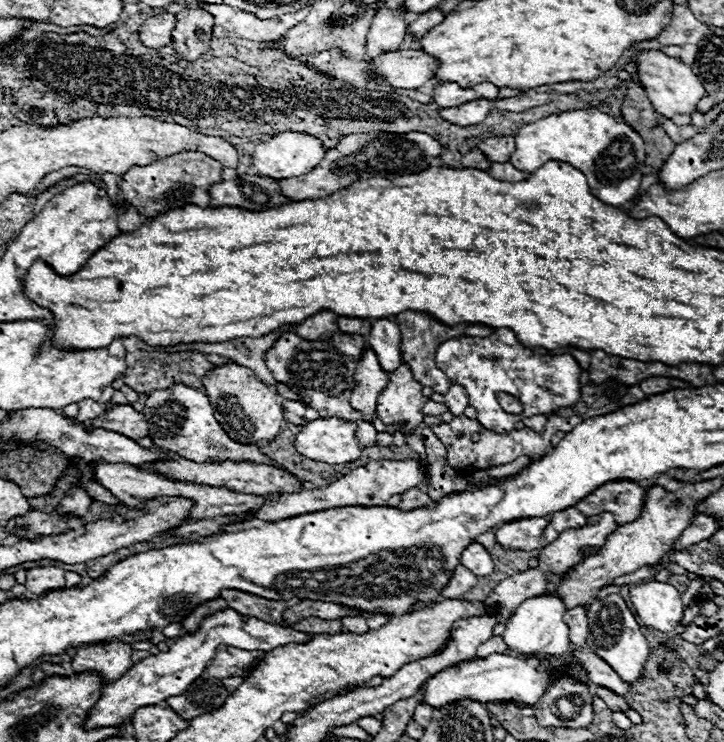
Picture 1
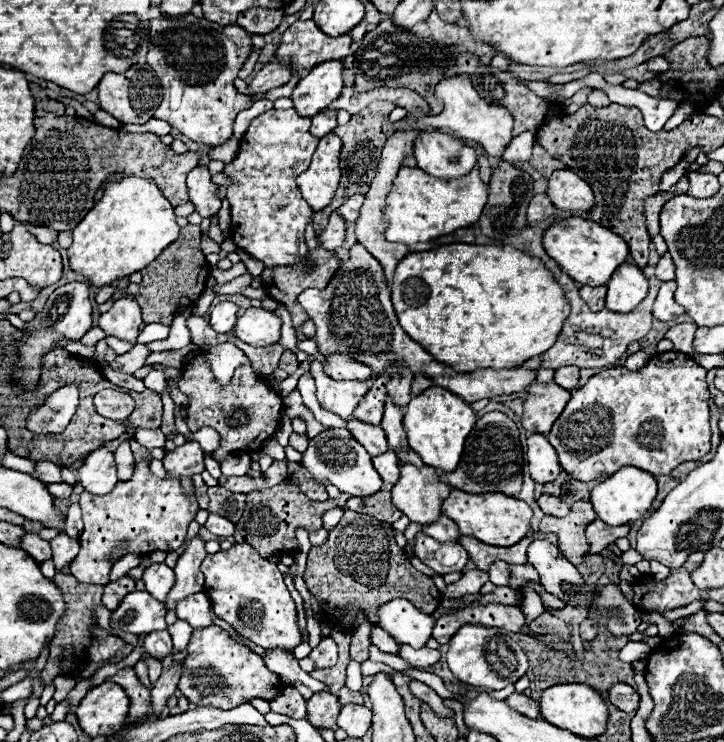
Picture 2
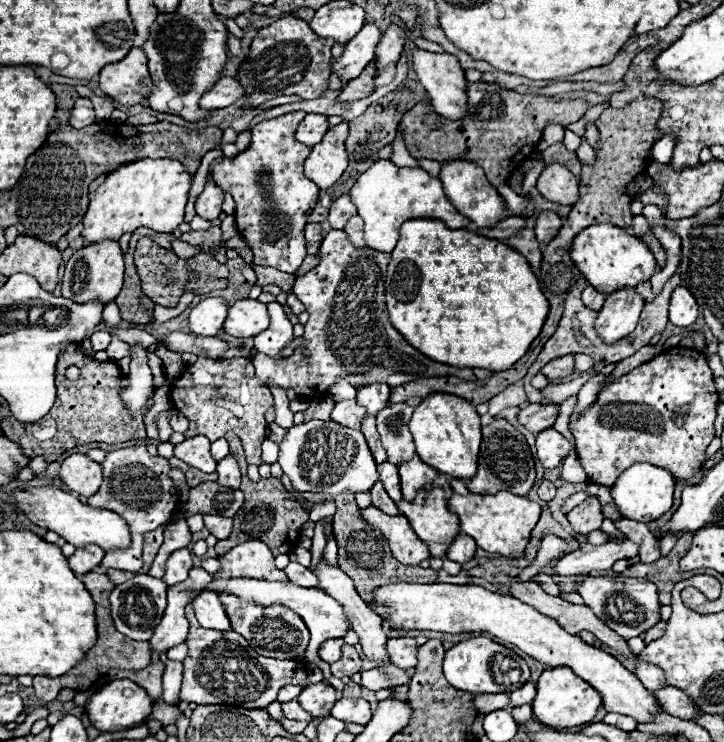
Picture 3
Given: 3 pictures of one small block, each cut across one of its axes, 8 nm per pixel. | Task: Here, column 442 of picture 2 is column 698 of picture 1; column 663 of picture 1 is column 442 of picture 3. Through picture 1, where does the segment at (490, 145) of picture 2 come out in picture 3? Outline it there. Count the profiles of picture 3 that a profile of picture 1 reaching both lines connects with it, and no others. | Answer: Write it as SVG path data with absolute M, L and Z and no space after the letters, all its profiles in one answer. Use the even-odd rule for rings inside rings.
M414 46L412 62L414 62L414 70L418 74L420 84L426 88L434 104L434 110L444 118L462 118L466 114L466 80L464 80L464 70L460 68L456 56L446 52L438 54L438 52L430 52Z

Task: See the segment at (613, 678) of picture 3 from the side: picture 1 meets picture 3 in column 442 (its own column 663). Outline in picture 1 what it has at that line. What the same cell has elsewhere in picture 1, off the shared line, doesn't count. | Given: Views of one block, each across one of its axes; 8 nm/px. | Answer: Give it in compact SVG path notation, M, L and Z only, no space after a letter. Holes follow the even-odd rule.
M646 582L632 586L630 602L642 624L660 632L672 632L682 620L682 594L672 584Z

